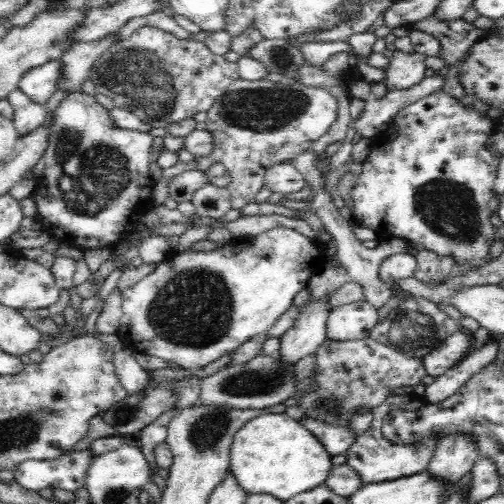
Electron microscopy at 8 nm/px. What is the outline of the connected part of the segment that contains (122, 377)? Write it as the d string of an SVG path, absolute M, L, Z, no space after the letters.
M121 348L113 354L115 373L127 396L140 394L148 386L148 370L140 367L130 348Z

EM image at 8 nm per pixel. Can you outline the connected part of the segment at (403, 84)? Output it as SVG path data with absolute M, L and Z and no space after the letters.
M384 50L382 52L388 59L388 66L383 70L385 79L384 86L388 91L406 90L418 84L427 69L424 64L425 55L420 53L402 53Z

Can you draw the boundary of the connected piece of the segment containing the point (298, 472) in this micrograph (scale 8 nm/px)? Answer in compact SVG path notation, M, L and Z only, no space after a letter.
M267 413L246 422L236 432L229 470L246 494L271 494L286 503L296 494L325 483L333 467L331 459L323 443L298 420L285 413Z

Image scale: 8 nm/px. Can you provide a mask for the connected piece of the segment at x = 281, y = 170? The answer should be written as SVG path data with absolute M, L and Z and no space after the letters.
M291 162L276 164L264 172L263 185L270 188L272 193L286 195L300 192L306 184Z

